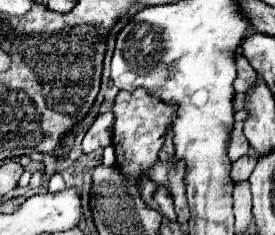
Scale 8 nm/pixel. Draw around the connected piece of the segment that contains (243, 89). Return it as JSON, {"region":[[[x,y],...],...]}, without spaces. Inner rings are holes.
{"region":[[[238,56],[238,78],[234,82],[234,88],[236,88],[236,98],[240,102],[238,110],[244,110],[244,100],[246,100],[246,92],[254,88],[254,84],[258,82],[258,74],[256,70],[250,66],[250,62],[244,58],[244,56]]]}

